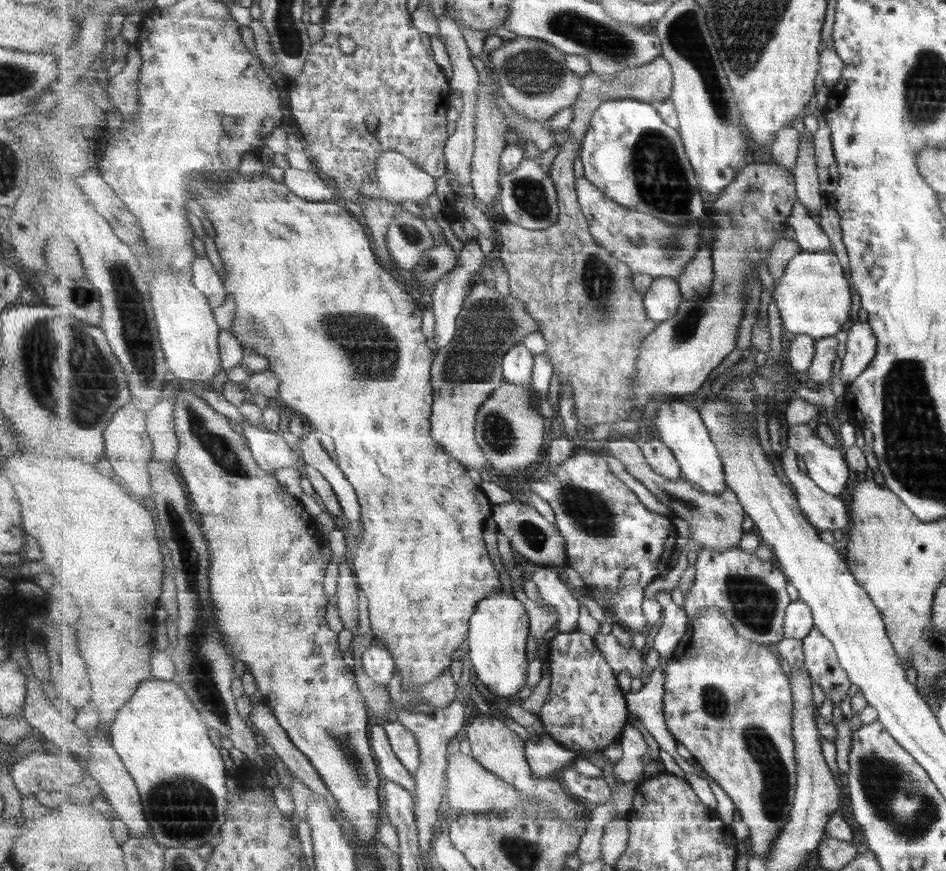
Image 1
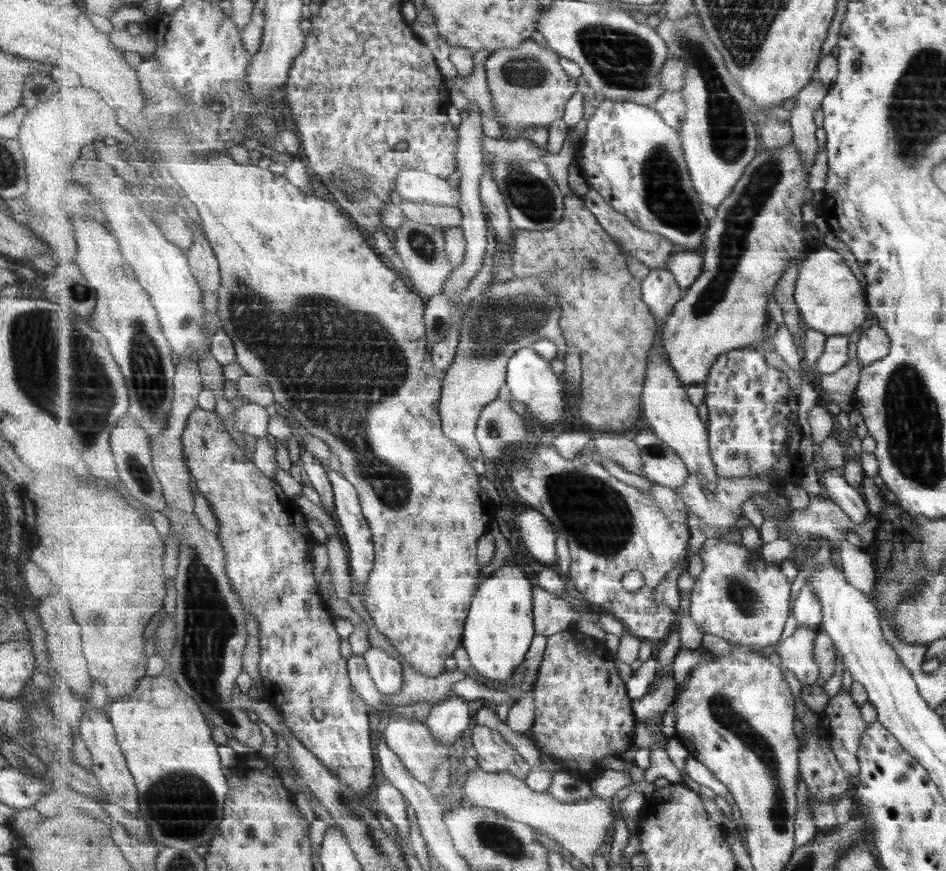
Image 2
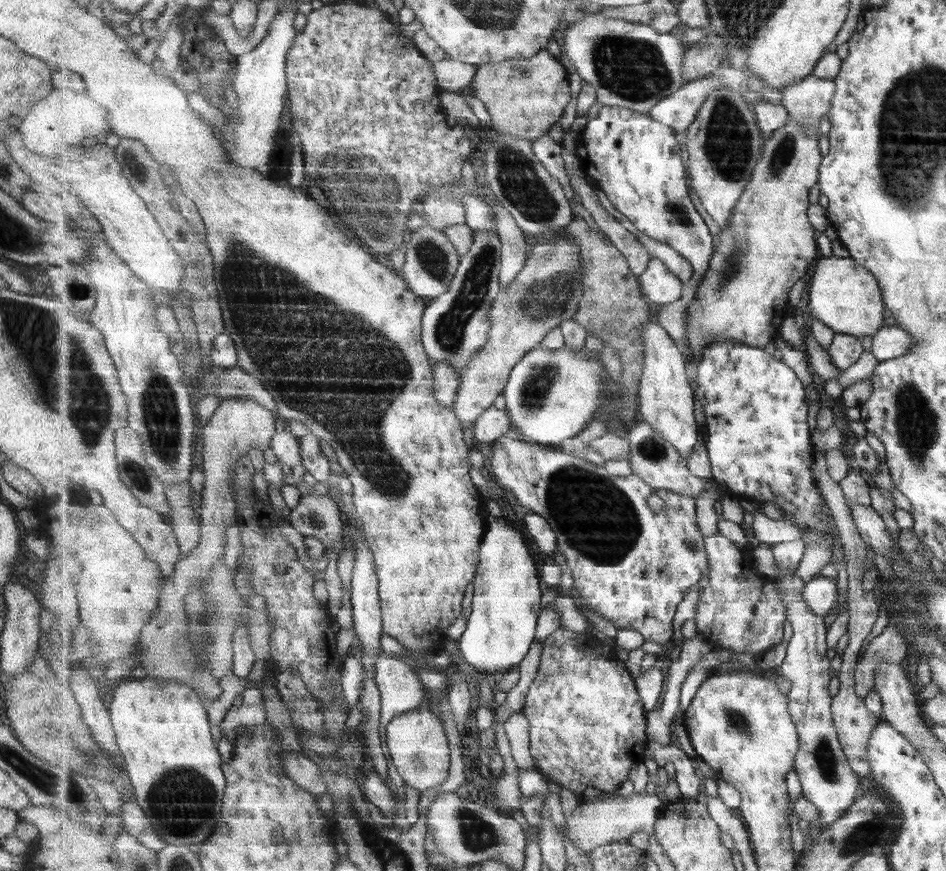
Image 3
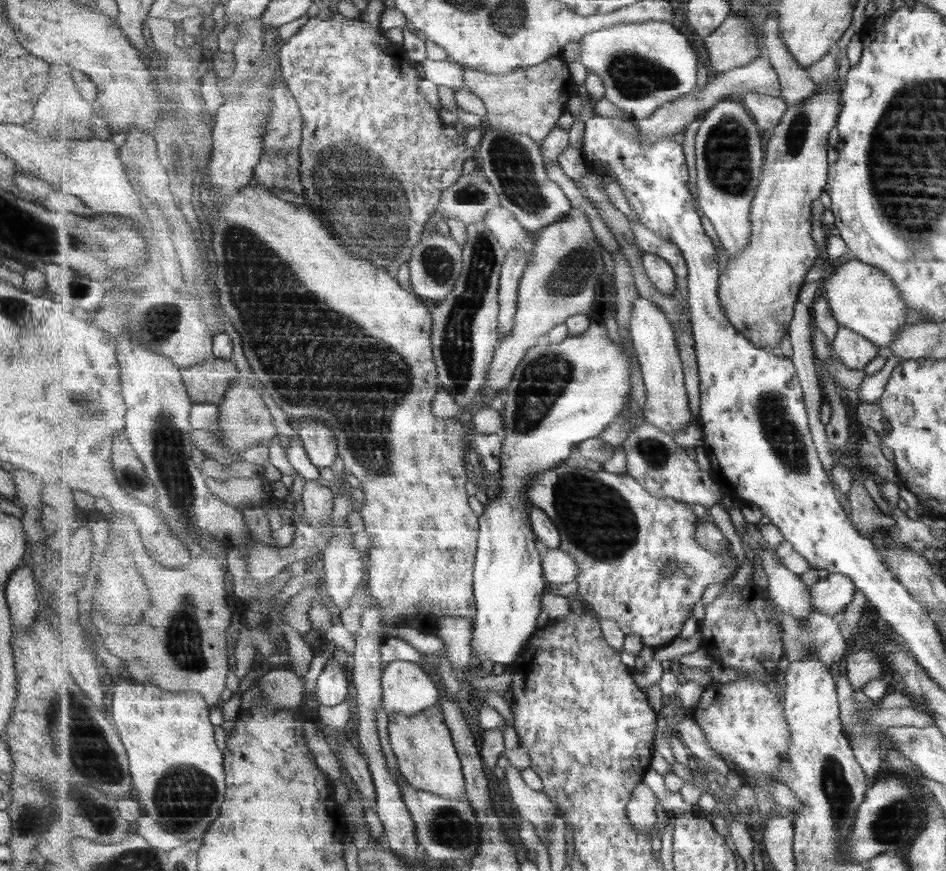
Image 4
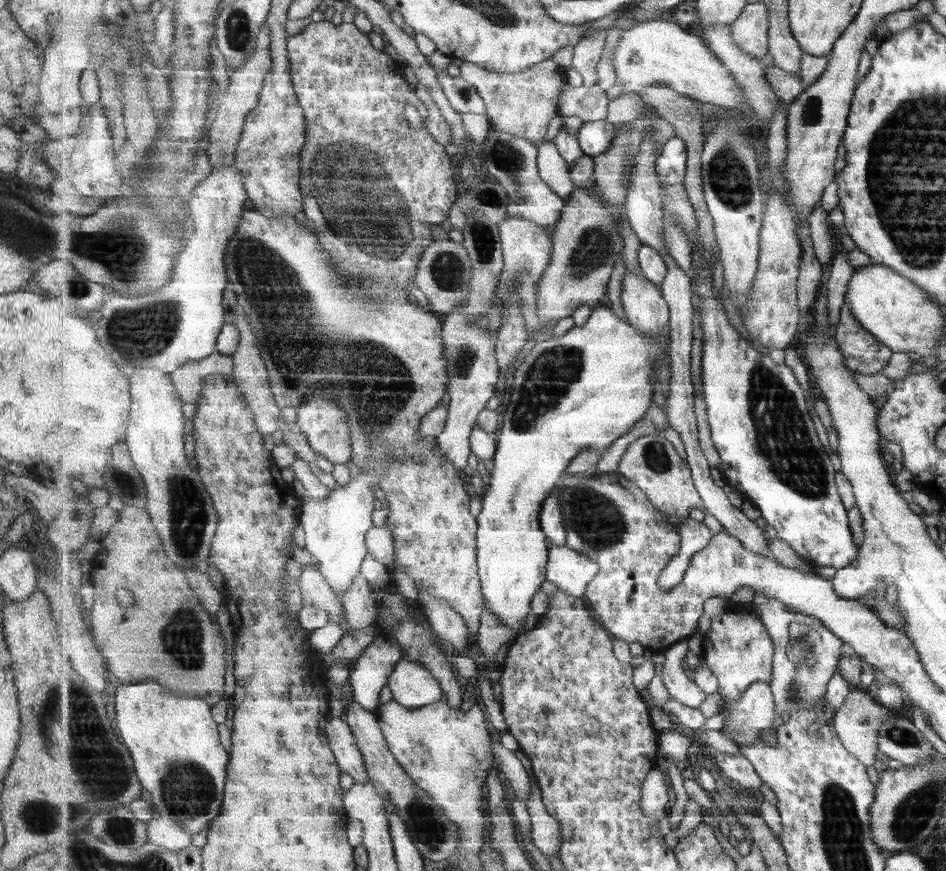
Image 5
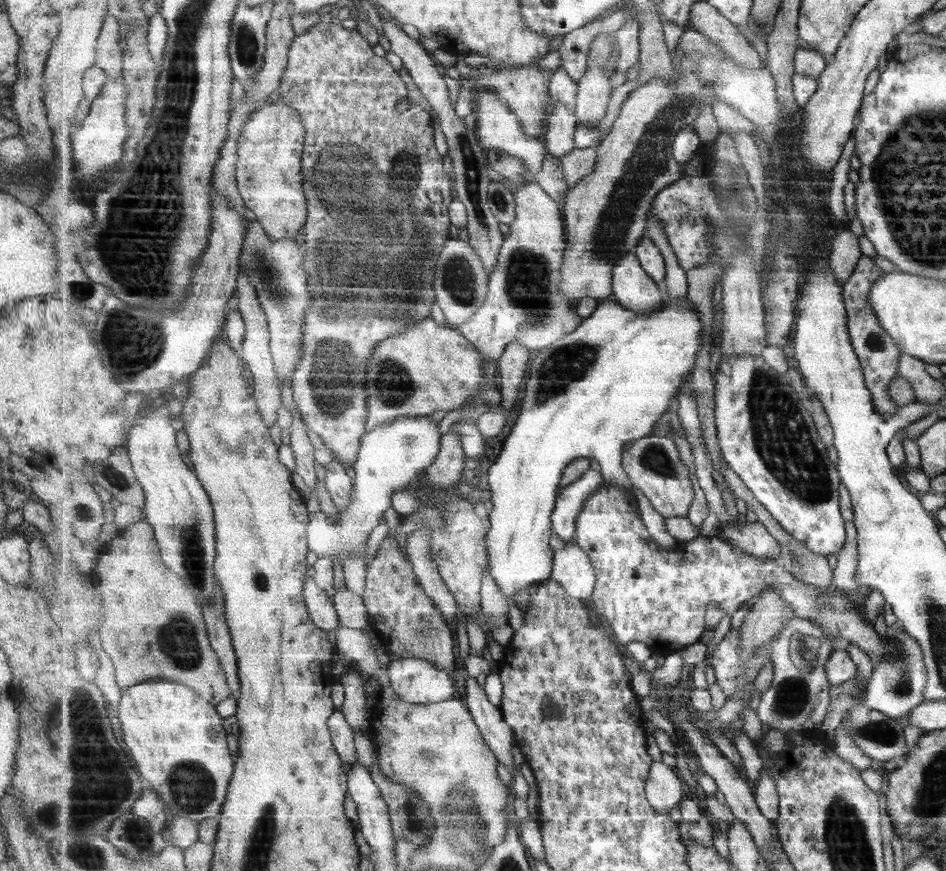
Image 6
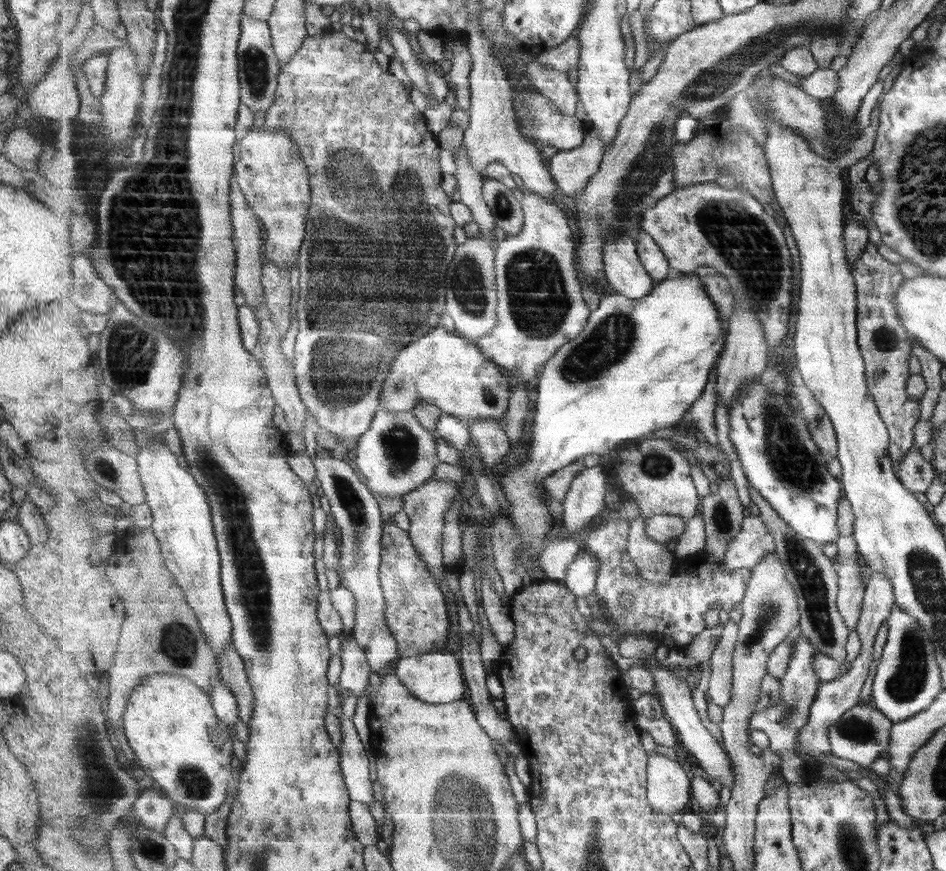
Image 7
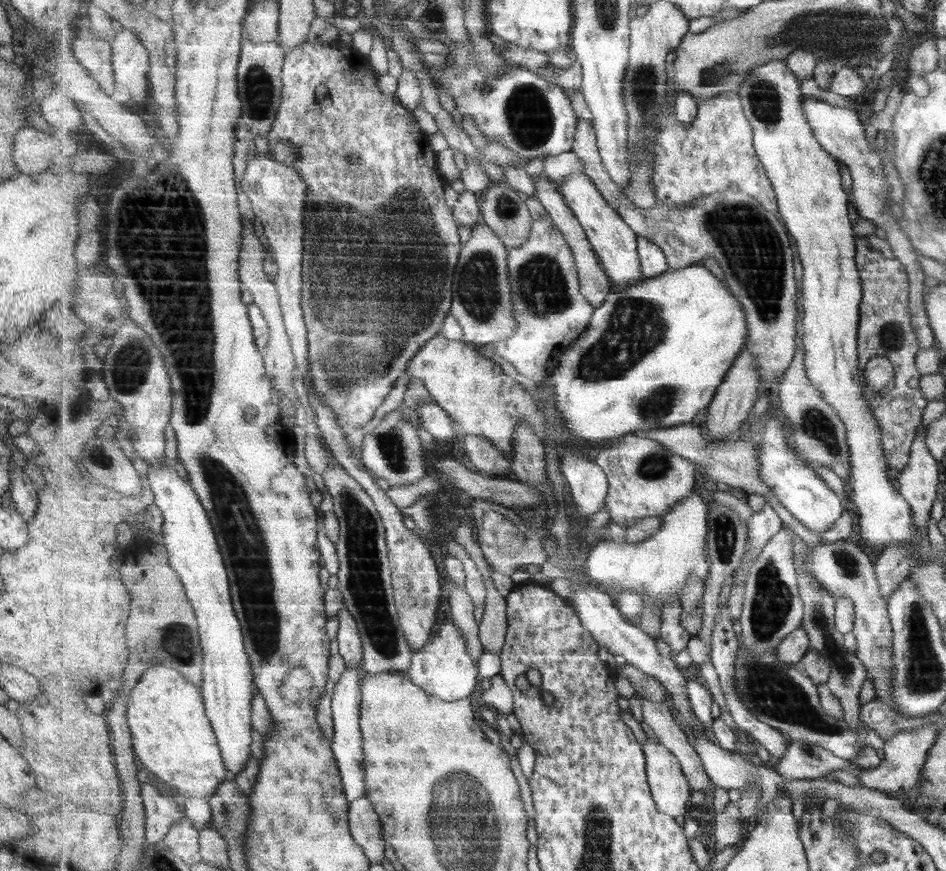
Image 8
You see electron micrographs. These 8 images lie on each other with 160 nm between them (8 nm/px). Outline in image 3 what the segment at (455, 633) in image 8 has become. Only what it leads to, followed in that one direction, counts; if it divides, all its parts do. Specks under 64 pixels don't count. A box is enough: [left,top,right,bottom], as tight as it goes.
[375,654,425,728]

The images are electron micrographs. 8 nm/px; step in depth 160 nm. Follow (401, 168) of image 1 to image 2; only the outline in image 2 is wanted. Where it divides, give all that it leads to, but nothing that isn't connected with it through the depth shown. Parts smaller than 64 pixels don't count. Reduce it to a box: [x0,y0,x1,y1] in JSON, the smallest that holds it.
[397,169,461,207]

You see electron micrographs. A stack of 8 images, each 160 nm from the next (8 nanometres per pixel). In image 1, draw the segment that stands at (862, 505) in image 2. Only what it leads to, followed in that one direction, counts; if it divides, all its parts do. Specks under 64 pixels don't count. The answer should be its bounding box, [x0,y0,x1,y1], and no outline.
[788,424,849,498]

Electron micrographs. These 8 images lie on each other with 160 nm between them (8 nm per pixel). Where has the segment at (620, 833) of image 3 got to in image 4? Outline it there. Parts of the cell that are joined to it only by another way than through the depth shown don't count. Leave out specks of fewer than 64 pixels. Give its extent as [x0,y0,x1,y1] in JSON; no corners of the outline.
[628,783,657,832]

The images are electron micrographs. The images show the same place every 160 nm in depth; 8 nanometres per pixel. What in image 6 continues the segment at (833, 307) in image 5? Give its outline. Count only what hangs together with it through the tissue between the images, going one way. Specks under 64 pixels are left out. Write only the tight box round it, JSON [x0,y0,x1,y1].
[830,226,861,287]

